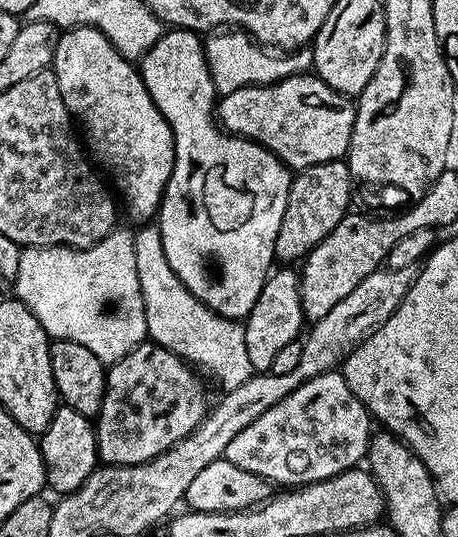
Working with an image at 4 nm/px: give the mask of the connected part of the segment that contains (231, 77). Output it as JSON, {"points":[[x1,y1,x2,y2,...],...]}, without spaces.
{"points":[[241,31,215,32,205,38,204,48,206,62,214,80,214,92,218,95,240,91,240,87,249,85,270,85,273,81,283,81,285,77,307,72,312,65,312,53,309,48,303,47,297,51,279,55,259,45,249,33]]}

